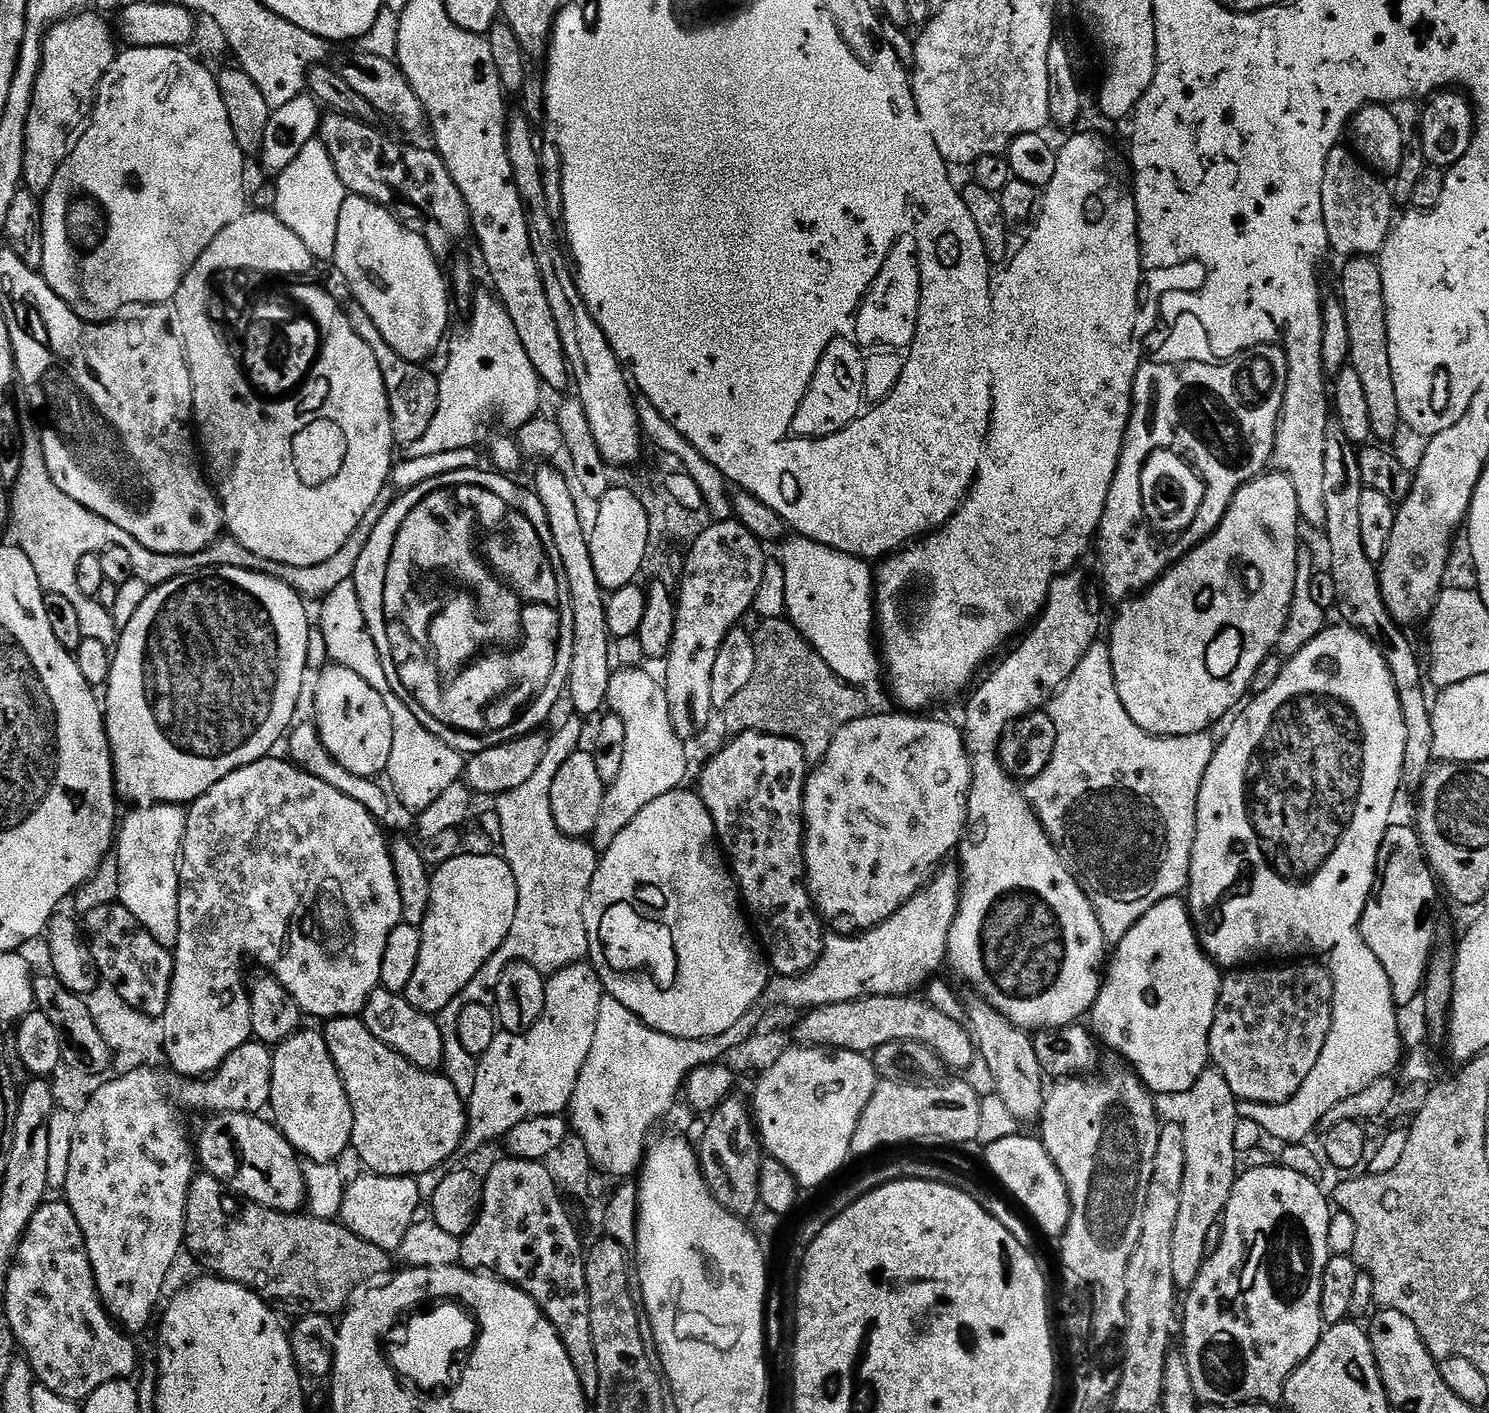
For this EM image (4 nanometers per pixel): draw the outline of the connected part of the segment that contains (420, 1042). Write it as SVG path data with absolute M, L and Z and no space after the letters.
M384 987L371 992L364 1007L362 1019L367 1029L384 1045L399 1052L407 1060L425 1070L436 1070L444 1062L444 1036L437 1021L427 1012L409 1008L407 999L401 994L388 992Z

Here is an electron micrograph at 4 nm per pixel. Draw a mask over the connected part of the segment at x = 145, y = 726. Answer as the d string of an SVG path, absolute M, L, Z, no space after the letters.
M222 566L201 568L198 572L191 572L185 576L174 578L165 584L155 585L149 591L147 598L142 602L142 606L134 613L134 618L130 620L130 624L125 626L119 633L118 639L114 645L114 655L111 657L111 668L109 670L109 678L106 683L108 690L108 704L106 700L106 723L108 725L108 741L112 747L112 771L116 774L116 791L121 797L124 796L128 800L137 800L135 803L140 806L150 804L178 804L181 806L191 805L192 801L199 798L202 794L206 794L206 790L210 790L210 786L214 786L218 782L222 782L222 778L226 778L234 770L245 768L248 764L254 763L256 760L265 759L269 755L268 752L276 743L285 739L286 733L293 727L294 721L297 719L296 707L300 704L300 695L304 692L304 671L308 668L308 643L312 640L312 632L308 629L308 608L306 600L303 596L295 591L286 581L279 578L275 574L267 574L264 570L240 569L234 566Z

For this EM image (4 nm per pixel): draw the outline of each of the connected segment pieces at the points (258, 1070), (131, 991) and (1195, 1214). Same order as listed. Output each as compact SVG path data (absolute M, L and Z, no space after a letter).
M259 1042L244 1044L224 1060L221 1068L207 1078L192 1078L180 1088L180 1100L188 1108L201 1108L204 1114L244 1112L260 1114L272 1099L272 1053L269 1045Z
M119 902L90 910L83 917L82 924L86 929L86 943L92 953L92 961L98 966L101 977L116 988L120 997L134 1006L134 1010L147 1016L163 1017L170 1002L176 970L175 955L159 944L154 934L150 934L150 930L146 930L142 922L138 922L138 918L134 918L134 914Z
M1207 1068L1204 1070L1203 1074L1199 1076L1198 1082L1195 1083L1191 1091L1188 1093L1186 1100L1188 1104L1184 1112L1184 1117L1181 1117L1180 1123L1184 1128L1184 1137L1186 1138L1186 1170L1183 1174L1183 1196L1180 1199L1180 1209L1178 1210L1178 1222L1174 1226L1174 1242L1172 1243L1172 1257L1174 1258L1174 1282L1176 1283L1177 1289L1187 1290L1192 1288L1198 1278L1198 1274L1202 1269L1204 1269L1204 1262L1206 1257L1210 1252L1210 1244L1208 1248L1208 1235L1212 1232L1212 1227L1217 1227L1218 1221L1222 1216L1222 1209L1228 1205L1229 1196L1232 1193L1233 1186L1236 1184L1236 1178L1238 1175L1238 1159L1240 1159L1239 1153L1234 1146L1234 1133L1237 1130L1237 1122L1239 1116L1237 1114L1237 1106L1239 1101L1236 1096L1233 1094L1233 1091L1230 1090L1229 1083L1226 1082L1225 1078L1221 1073L1215 1068Z

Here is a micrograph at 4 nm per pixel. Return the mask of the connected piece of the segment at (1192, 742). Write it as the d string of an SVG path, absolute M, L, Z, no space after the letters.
M1093 642L1088 645L1082 662L1078 662L1074 674L1070 674L1068 681L1052 697L1046 711L1052 716L1054 726L1057 728L1057 745L1054 746L1054 754L1050 758L1049 765L1037 777L1027 781L1022 791L1036 815L1040 817L1040 824L1048 831L1052 843L1062 846L1068 867L1072 869L1076 879L1080 881L1080 887L1088 893L1088 900L1096 909L1096 917L1100 919L1105 941L1115 946L1155 904L1171 896L1180 896L1188 887L1192 851L1196 841L1198 794L1202 790L1202 778L1206 778L1206 770L1210 766L1212 755L1216 752L1217 741L1211 740L1208 732L1195 732L1189 736L1152 736L1146 730L1142 730L1142 726L1138 726L1138 722L1134 722L1134 718L1126 714L1126 706L1122 706L1122 698L1118 698L1112 669L1112 649L1107 643Z

